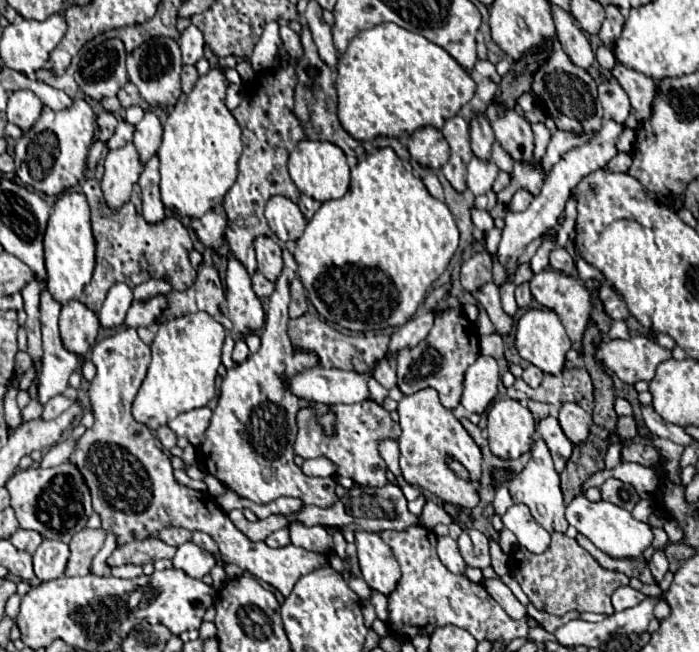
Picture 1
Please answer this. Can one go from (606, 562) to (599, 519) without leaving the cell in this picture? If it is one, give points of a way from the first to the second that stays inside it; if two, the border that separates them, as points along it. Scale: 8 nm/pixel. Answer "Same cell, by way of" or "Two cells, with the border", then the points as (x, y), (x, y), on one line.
Two cells, with the border (578, 533), (589, 538), (599, 550), (608, 554), (611, 558), (642, 557)

